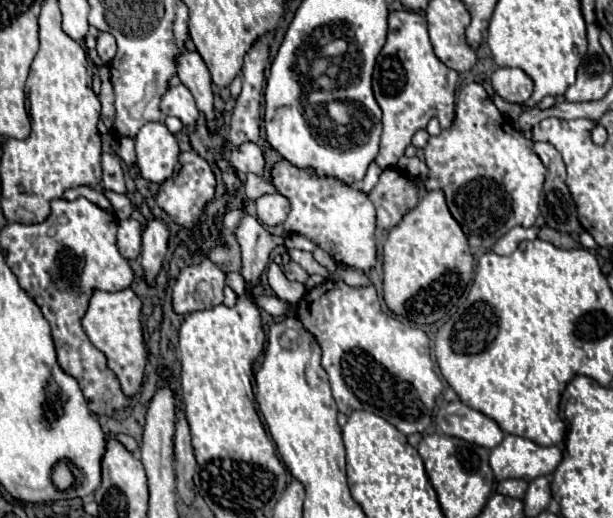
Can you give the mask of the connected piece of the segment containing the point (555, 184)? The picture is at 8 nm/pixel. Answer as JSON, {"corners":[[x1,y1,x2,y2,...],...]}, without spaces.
{"corners":[[534,142,534,152,540,156,548,170,544,182,544,198,540,200,540,212,546,224,564,234,582,234,578,208,574,206,574,198,566,186,566,168,560,152,548,142]]}

